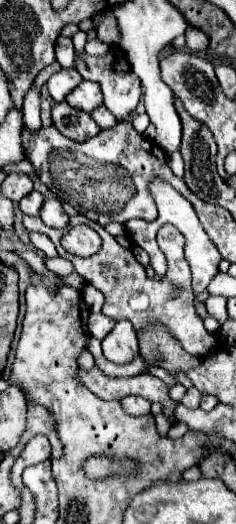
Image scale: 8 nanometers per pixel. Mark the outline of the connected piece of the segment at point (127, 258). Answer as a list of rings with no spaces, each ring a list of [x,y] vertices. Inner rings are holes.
[[[82,214],[70,217],[68,226],[64,230],[52,230],[52,228],[44,226],[40,216],[24,216],[24,226],[26,226],[28,232],[42,232],[42,234],[46,234],[54,242],[54,246],[58,250],[58,256],[64,256],[66,260],[70,260],[74,264],[76,272],[88,284],[92,284],[96,290],[100,290],[104,294],[106,302],[104,302],[102,314],[110,316],[112,320],[130,320],[134,330],[136,330],[136,334],[146,324],[158,322],[158,324],[166,326],[168,332],[180,342],[180,346],[192,356],[206,358],[206,356],[212,356],[214,352],[220,350],[220,340],[214,340],[214,336],[204,330],[202,318],[194,310],[194,294],[192,294],[192,288],[190,288],[190,266],[188,266],[188,262],[184,258],[184,236],[174,226],[166,224],[166,226],[162,226],[158,230],[158,246],[160,246],[160,250],[164,252],[164,256],[168,260],[168,272],[166,272],[166,276],[162,280],[160,278],[148,278],[144,266],[134,258],[134,254],[128,248],[122,248],[114,240],[114,236],[110,236],[102,226],[98,226],[96,222],[88,220]],[[77,224],[90,226],[102,238],[102,248],[96,254],[88,256],[88,258],[72,256],[61,246],[62,236],[68,232],[68,228]],[[104,256],[112,256],[112,270],[106,270],[102,266],[106,262]]]

